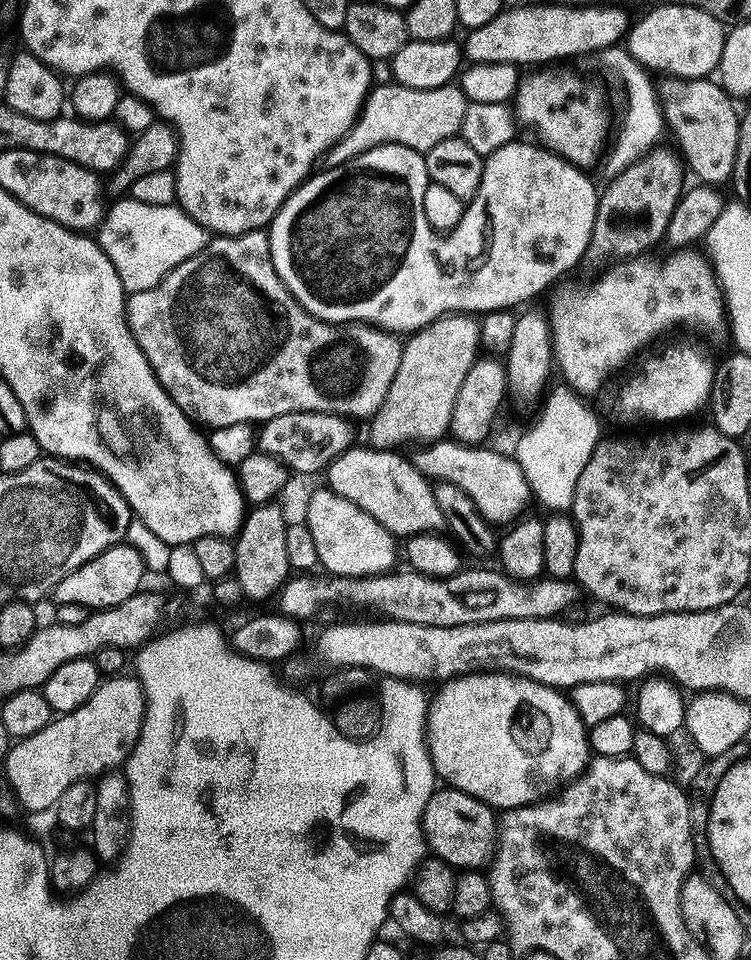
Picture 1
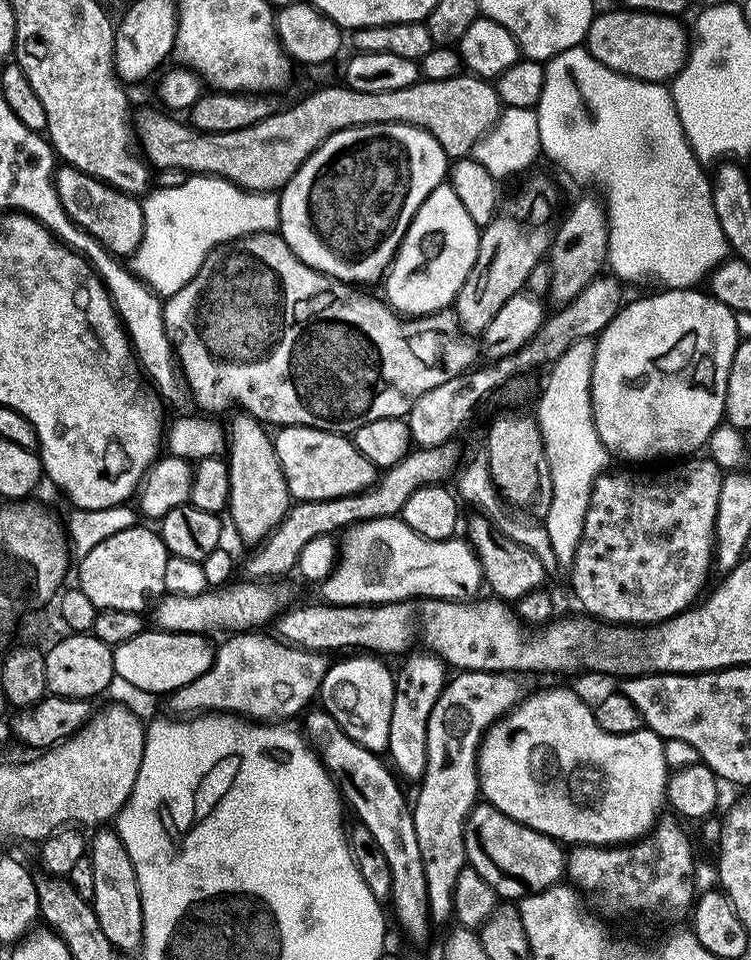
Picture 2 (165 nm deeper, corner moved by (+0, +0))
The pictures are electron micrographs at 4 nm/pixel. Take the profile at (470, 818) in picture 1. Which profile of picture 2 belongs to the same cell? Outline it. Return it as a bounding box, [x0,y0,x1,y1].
[464,802,566,901]

